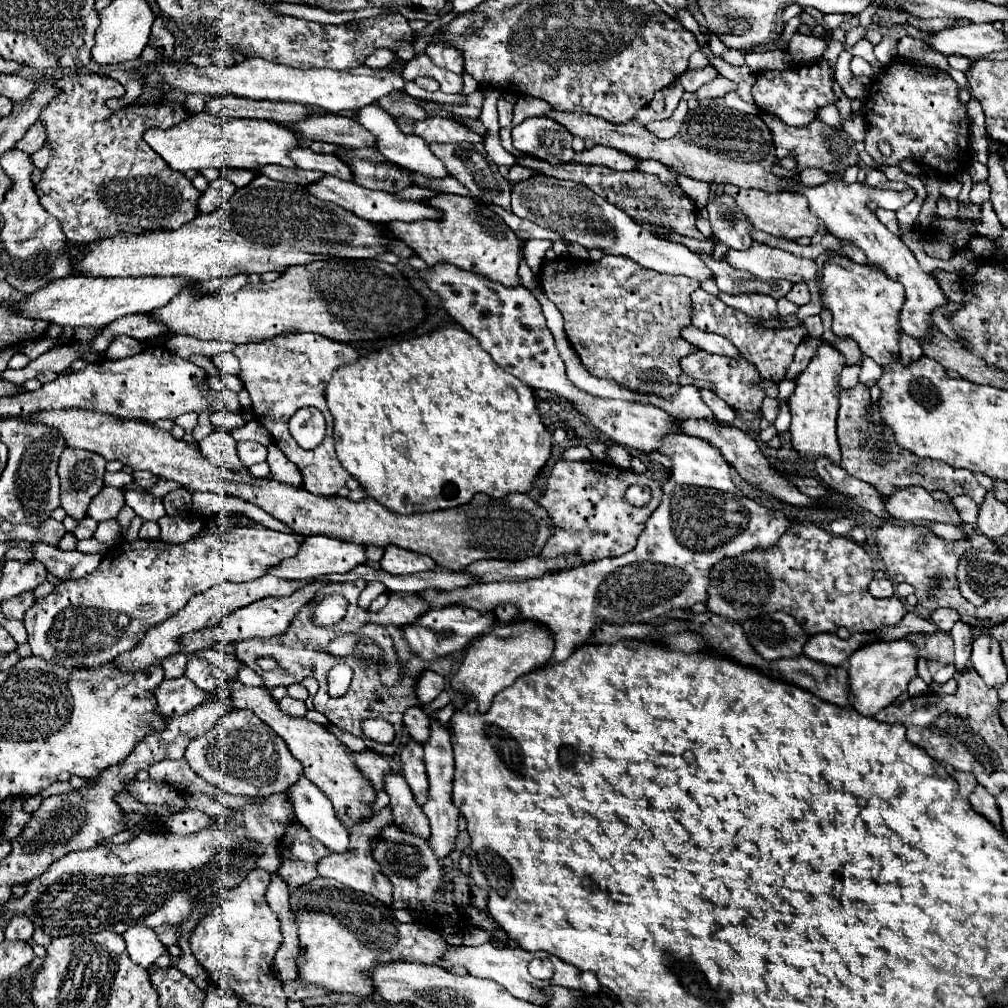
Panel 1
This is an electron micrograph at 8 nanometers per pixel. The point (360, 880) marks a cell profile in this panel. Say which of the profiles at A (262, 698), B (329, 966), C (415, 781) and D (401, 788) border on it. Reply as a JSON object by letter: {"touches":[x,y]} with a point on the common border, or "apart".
{"A":{"touches":[361,821]},"B":{"touches":[356,889]},"C":"apart","D":{"touches":[391,813]}}

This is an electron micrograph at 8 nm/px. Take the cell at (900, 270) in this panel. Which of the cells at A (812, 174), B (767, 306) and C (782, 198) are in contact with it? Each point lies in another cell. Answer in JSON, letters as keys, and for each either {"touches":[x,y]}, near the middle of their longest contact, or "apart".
{"A":{"touches":[815,186]},"B":"apart","C":{"touches":[808,204]}}

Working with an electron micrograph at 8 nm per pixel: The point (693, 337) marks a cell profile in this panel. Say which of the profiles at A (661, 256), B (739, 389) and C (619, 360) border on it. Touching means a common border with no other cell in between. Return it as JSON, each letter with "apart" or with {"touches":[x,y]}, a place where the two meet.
{"A":"apart","B":{"touches":[719,354]},"C":{"touches":[685,338]}}

